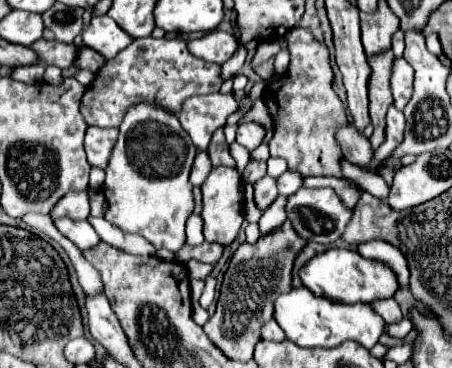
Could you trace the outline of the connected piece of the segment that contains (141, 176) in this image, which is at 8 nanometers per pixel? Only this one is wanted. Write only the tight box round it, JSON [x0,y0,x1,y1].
[103,107,197,251]

